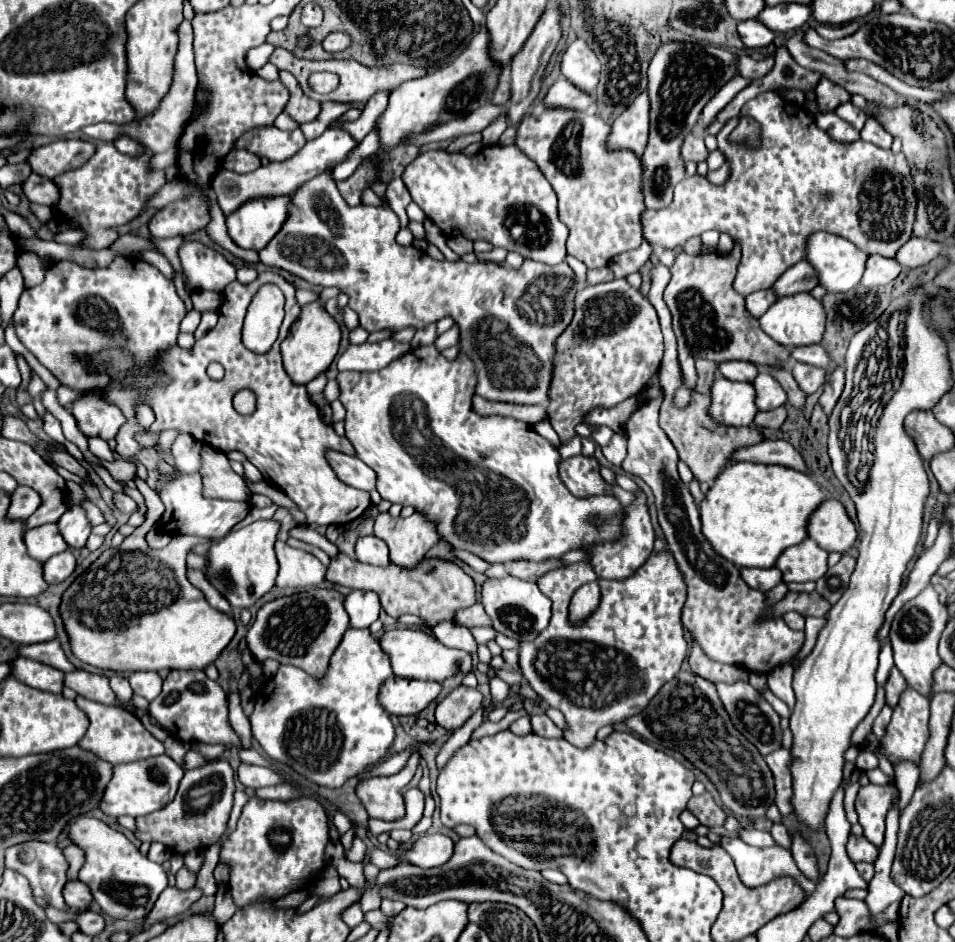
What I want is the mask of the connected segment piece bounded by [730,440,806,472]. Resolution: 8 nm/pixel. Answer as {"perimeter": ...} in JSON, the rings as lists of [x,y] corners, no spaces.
{"perimeter":[[[764,440],[760,444],[754,446],[746,446],[746,448],[738,448],[732,454],[732,464],[734,462],[764,462],[764,464],[780,464],[780,466],[788,466],[800,472],[806,472],[806,464],[802,460],[802,456],[798,454],[798,450],[784,440]]]}

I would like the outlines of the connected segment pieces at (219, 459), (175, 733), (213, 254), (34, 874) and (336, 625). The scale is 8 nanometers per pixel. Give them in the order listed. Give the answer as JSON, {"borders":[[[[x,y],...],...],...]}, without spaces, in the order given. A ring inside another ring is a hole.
{"borders":[[[[212,446],[202,448],[202,484],[206,498],[226,498],[226,500],[250,500],[250,490],[244,480],[230,468],[230,460],[224,452]]],[[[172,670],[164,680],[160,696],[150,702],[150,716],[154,716],[172,738],[182,742],[240,746],[240,740],[228,722],[228,698],[224,690],[202,670]]],[[[185,241],[178,253],[192,290],[208,288],[222,292],[236,278],[236,268],[222,254],[200,242]]],[[[38,840],[16,844],[16,846],[8,848],[8,852],[6,852],[6,866],[28,878],[28,882],[34,890],[34,896],[46,898],[50,902],[50,906],[54,906],[54,908],[68,908],[62,898],[62,888],[66,884],[68,866],[64,864],[64,854],[56,844],[46,844],[46,842],[38,842]]],[[[308,588],[292,596],[282,596],[266,602],[246,634],[246,646],[258,662],[268,658],[280,664],[302,668],[314,678],[322,678],[328,670],[328,660],[338,648],[346,628],[348,614],[344,610],[344,596],[332,588]]]]}

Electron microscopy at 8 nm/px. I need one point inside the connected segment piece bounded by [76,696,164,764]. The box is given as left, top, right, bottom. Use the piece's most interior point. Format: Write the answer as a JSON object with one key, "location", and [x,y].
{"location":[117,736]}

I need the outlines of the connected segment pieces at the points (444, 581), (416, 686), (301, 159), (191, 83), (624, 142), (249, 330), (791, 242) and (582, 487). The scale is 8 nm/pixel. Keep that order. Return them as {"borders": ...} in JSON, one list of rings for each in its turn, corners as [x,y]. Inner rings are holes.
{"borders":[[[[338,552],[336,558],[330,558],[326,580],[348,588],[374,590],[380,596],[384,610],[390,616],[398,618],[400,614],[416,614],[422,616],[428,622],[428,626],[434,626],[442,620],[452,620],[456,610],[472,606],[476,602],[474,580],[468,574],[464,574],[464,570],[458,568],[456,564],[438,558],[426,558],[422,560],[420,568],[412,568],[412,572],[404,572],[402,568],[396,568],[396,564],[390,564],[388,568],[366,566],[360,564],[358,560],[348,558],[344,552]]],[[[390,676],[390,680],[380,688],[380,702],[394,716],[418,714],[436,700],[440,690],[442,686],[438,682]]],[[[326,130],[316,140],[306,142],[306,146],[296,156],[292,156],[286,162],[270,162],[270,164],[260,166],[258,170],[254,170],[250,174],[236,174],[236,172],[230,172],[230,170],[220,170],[214,176],[214,180],[212,180],[212,188],[216,192],[218,206],[224,212],[224,216],[230,216],[244,202],[250,202],[250,200],[256,200],[256,198],[288,196],[300,184],[304,184],[306,180],[318,176],[324,170],[334,168],[334,164],[340,162],[340,160],[344,160],[344,156],[348,156],[348,152],[354,146],[356,146],[356,142],[354,142],[354,138],[348,132],[344,132],[344,130]]],[[[184,18],[184,22],[178,26],[178,52],[176,52],[176,58],[174,58],[174,80],[172,80],[172,86],[170,86],[168,94],[160,100],[158,108],[152,114],[144,116],[140,122],[130,122],[128,124],[100,122],[100,124],[84,126],[82,132],[92,140],[104,140],[104,142],[114,142],[120,136],[130,136],[153,151],[154,156],[150,162],[151,169],[161,170],[173,165],[177,154],[174,142],[178,140],[183,126],[192,116],[194,96],[198,84],[194,54],[192,54],[192,42],[193,29],[190,26],[190,20]]],[[[640,94],[612,124],[606,146],[608,150],[630,150],[636,156],[644,154],[648,140],[648,96]]],[[[264,284],[252,299],[244,319],[242,342],[256,353],[266,353],[278,338],[284,320],[284,296],[278,286]]],[[[774,92],[758,94],[756,98],[752,98],[750,102],[746,102],[744,108],[742,108],[742,116],[750,116],[750,118],[754,118],[754,120],[760,122],[760,126],[762,126],[762,146],[760,146],[758,150],[748,150],[748,148],[742,148],[742,146],[732,146],[732,144],[728,142],[728,134],[738,126],[738,118],[728,120],[728,122],[724,124],[724,128],[716,134],[716,138],[718,138],[718,150],[724,152],[724,158],[726,158],[726,162],[730,164],[730,176],[728,176],[728,180],[726,180],[722,186],[714,186],[714,184],[710,184],[708,180],[698,178],[698,176],[684,178],[684,180],[676,186],[674,202],[672,202],[668,208],[664,208],[664,210],[644,210],[644,212],[642,212],[642,218],[640,218],[642,236],[644,236],[644,240],[646,240],[652,248],[656,248],[656,246],[662,246],[662,248],[682,246],[686,240],[690,240],[690,238],[694,238],[694,236],[700,236],[700,234],[706,232],[706,230],[716,230],[716,232],[726,232],[726,234],[730,234],[730,236],[740,244],[740,248],[742,248],[742,260],[740,260],[738,276],[736,276],[736,280],[734,280],[734,288],[736,288],[736,292],[740,292],[742,296],[748,296],[748,294],[752,294],[752,292],[756,292],[756,290],[772,288],[772,284],[774,284],[790,266],[794,266],[796,262],[804,260],[804,258],[806,258],[806,256],[804,256],[804,254],[806,254],[806,242],[808,242],[810,234],[814,234],[814,232],[824,230],[824,232],[830,232],[830,234],[838,234],[838,236],[842,236],[842,238],[854,242],[858,248],[862,248],[862,250],[868,252],[868,254],[882,254],[882,256],[888,256],[888,258],[894,258],[894,254],[898,252],[898,248],[900,248],[904,242],[910,240],[910,236],[912,236],[912,224],[914,224],[916,196],[914,196],[914,192],[912,192],[910,168],[908,168],[908,164],[904,164],[904,154],[902,154],[902,152],[900,152],[900,154],[892,154],[890,150],[876,148],[874,144],[868,144],[868,142],[862,142],[862,140],[856,140],[856,142],[852,142],[852,144],[836,142],[834,138],[830,138],[828,132],[824,132],[824,130],[820,130],[820,128],[816,126],[814,116],[812,116],[810,110],[804,112],[804,106],[792,104],[792,102],[780,98],[780,96],[774,94]],[[874,186],[878,186],[878,190],[894,190],[892,196],[894,196],[896,202],[894,202],[894,206],[888,202],[888,206],[886,206],[888,212],[882,214],[882,216],[886,216],[886,218],[882,218],[882,220],[866,220],[866,216],[872,216],[872,214],[866,212],[866,210],[868,210],[868,208],[866,208],[866,204],[868,204],[866,194],[868,194]]],[[[572,456],[560,462],[560,480],[576,498],[590,498],[590,496],[612,496],[610,484],[604,482],[600,476],[600,464],[594,456]]]]}

